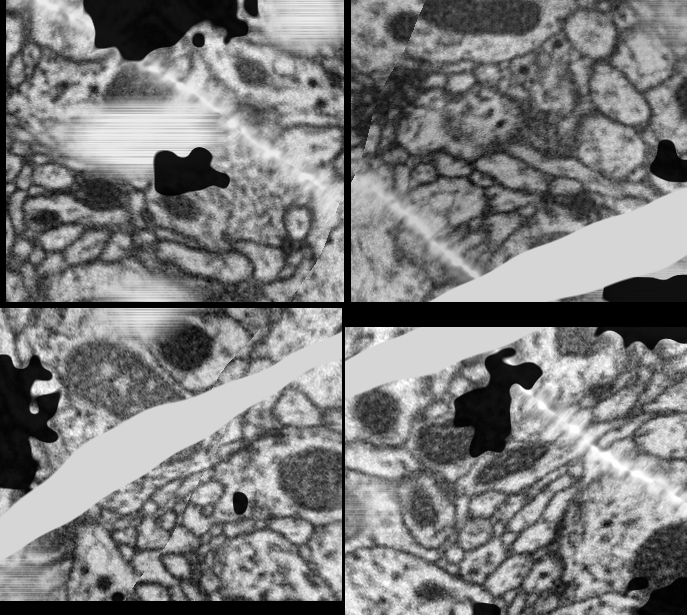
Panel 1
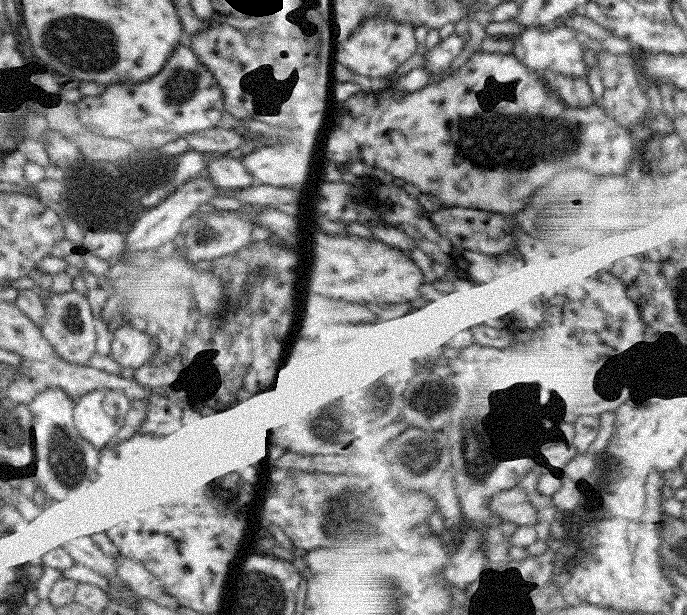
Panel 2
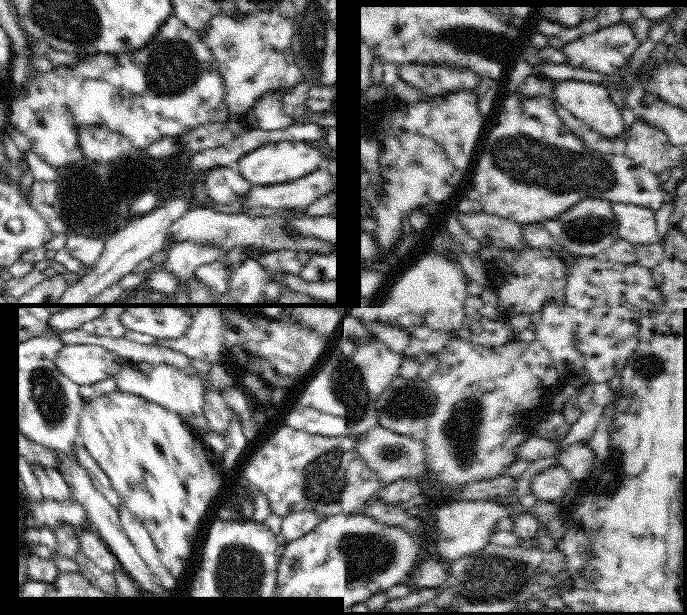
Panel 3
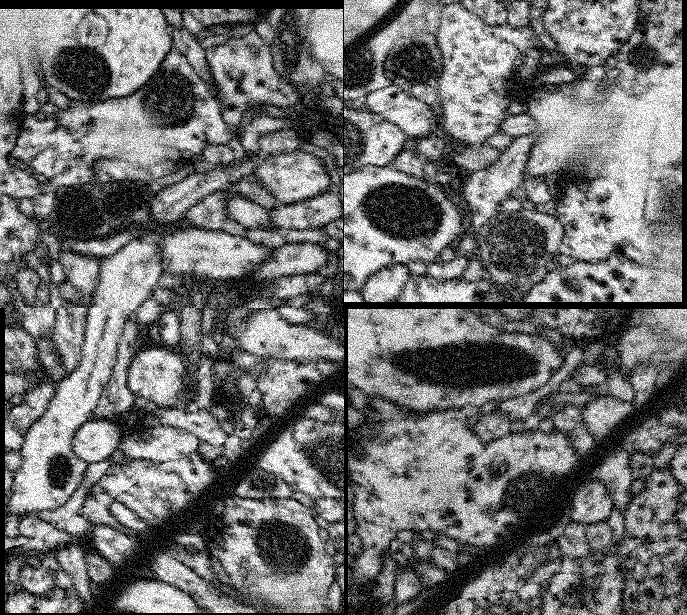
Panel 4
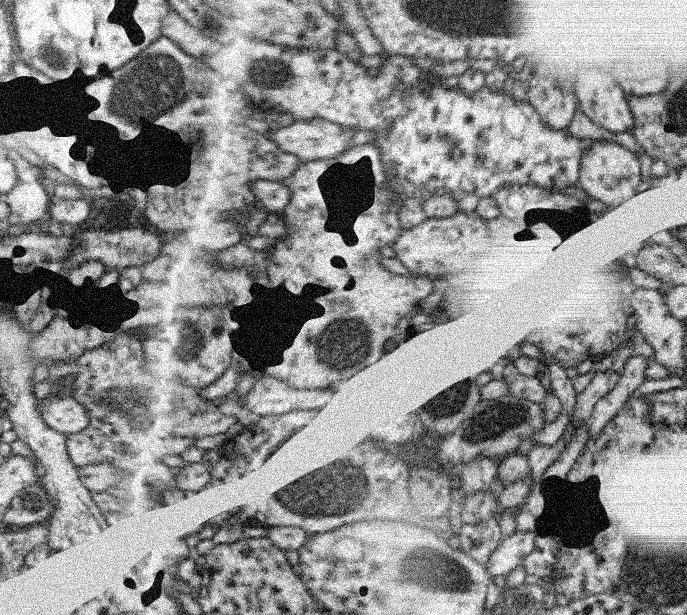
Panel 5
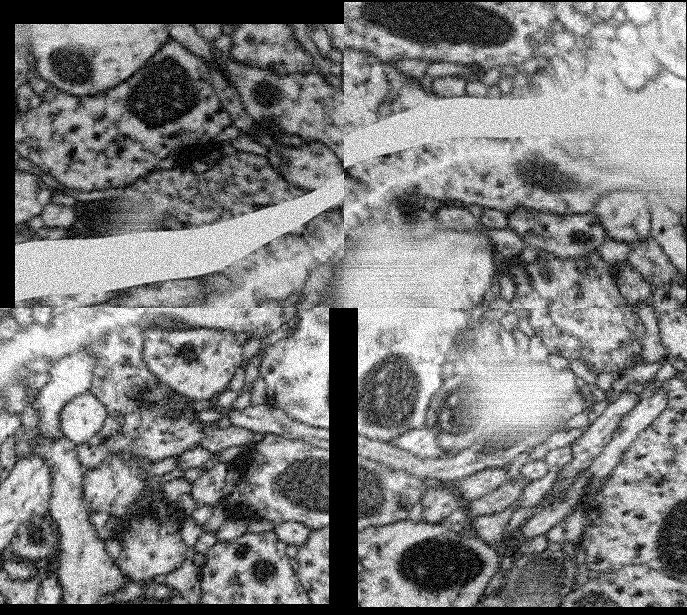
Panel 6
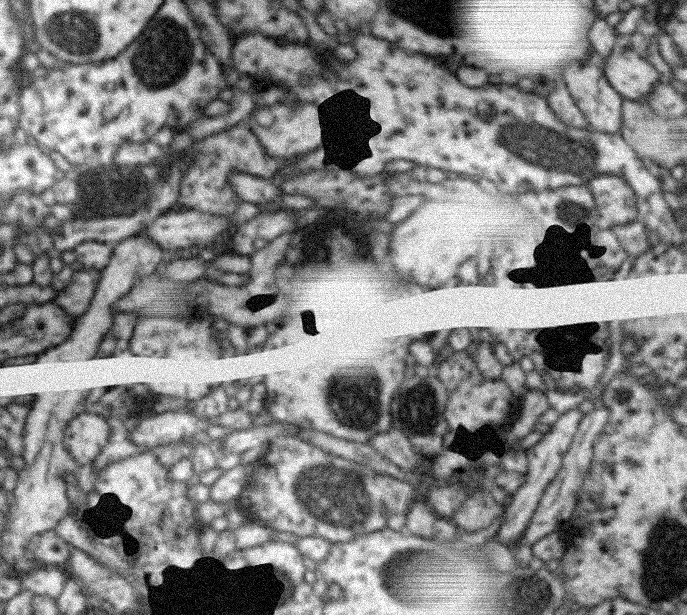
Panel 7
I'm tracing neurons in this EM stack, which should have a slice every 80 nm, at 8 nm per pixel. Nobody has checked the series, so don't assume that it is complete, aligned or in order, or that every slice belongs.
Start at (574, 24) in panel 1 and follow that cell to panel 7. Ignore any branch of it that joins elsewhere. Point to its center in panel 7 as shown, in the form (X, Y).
(633, 78)

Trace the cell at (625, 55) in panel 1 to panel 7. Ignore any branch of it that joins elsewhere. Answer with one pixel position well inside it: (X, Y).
(666, 103)

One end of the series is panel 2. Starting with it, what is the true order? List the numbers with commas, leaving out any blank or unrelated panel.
2, 3, 4, 7, 6, 5, 1

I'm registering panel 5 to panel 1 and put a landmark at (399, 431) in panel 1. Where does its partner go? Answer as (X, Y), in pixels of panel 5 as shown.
(363, 348)

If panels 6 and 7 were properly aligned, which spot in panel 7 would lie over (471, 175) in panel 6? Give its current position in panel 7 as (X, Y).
(470, 145)

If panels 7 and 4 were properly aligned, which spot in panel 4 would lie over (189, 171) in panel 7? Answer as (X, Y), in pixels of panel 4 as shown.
(194, 198)

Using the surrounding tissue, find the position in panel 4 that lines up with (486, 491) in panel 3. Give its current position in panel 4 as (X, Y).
(497, 159)

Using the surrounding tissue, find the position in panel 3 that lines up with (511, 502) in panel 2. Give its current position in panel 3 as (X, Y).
(507, 496)

